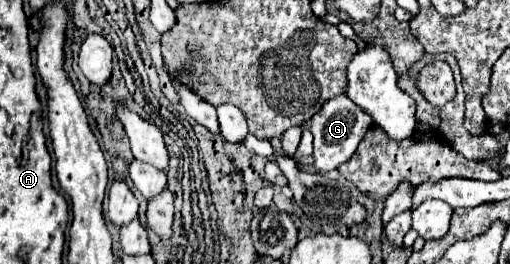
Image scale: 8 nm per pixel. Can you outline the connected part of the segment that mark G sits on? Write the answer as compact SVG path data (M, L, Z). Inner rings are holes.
M339 95L339 99L331 99L327 101L319 115L315 115L311 119L311 133L315 135L313 141L313 167L317 171L333 171L337 169L341 163L345 163L357 149L357 145L361 143L363 135L373 127L371 123L371 115L363 115L363 111L359 111L359 107L355 107L355 103L351 103L351 99L347 99L347 95Z

